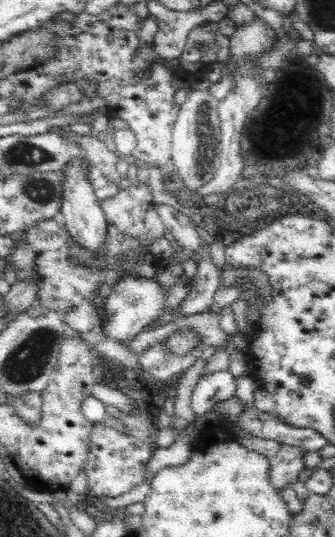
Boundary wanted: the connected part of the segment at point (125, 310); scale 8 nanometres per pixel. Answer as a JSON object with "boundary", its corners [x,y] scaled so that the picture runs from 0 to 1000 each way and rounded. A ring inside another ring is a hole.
{"boundary":[[[373,510],[340,531],[328,553],[316,557],[316,601],[304,605],[304,620],[346,635],[400,631],[433,611],[472,596],[496,579],[499,544],[466,516],[439,520],[412,512]]]}

